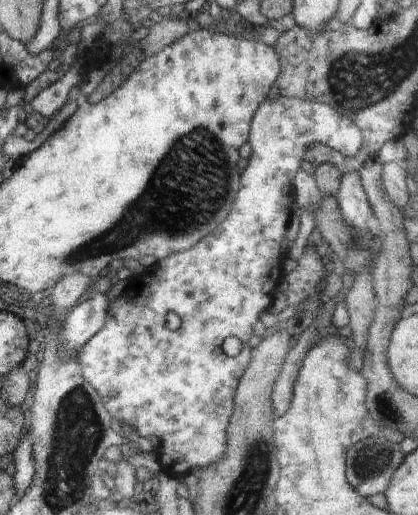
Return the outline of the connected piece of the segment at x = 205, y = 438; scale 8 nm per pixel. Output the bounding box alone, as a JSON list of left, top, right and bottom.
[77,96,362,478]

